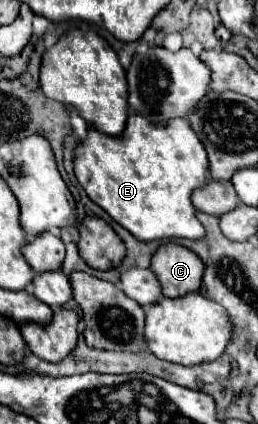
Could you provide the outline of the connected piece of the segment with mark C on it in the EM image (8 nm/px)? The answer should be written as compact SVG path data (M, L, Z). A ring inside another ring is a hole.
M177 244L161 246L151 260L151 270L157 274L167 298L199 292L203 286L205 264L191 250Z

